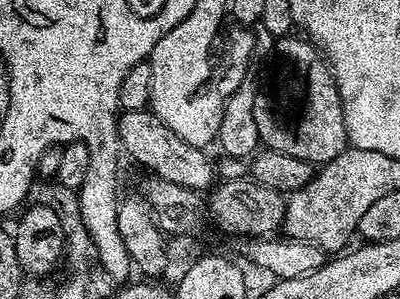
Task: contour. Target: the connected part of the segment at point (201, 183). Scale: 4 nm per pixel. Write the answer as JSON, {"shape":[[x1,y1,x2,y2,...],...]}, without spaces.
{"shape":[[149,109,122,111,118,116,118,138,127,156,130,154,140,166,147,167,145,170,149,174,159,175,164,181,184,185,184,189,199,193,205,192,215,182,216,167,212,159,210,163,207,152,196,145,188,145,184,137,176,137,176,133,172,133,172,129,168,129,168,125,164,125,164,121]]}

